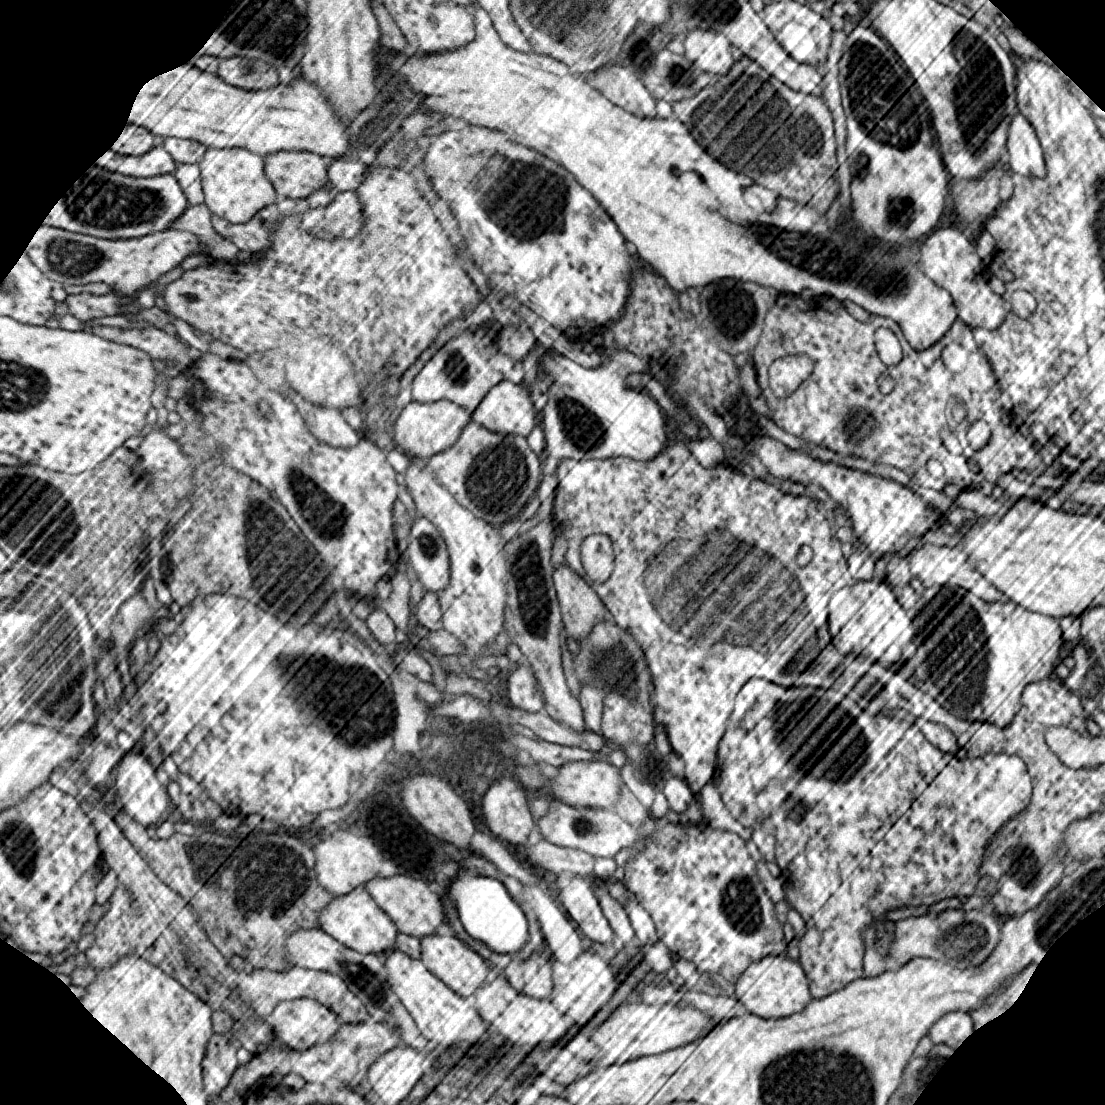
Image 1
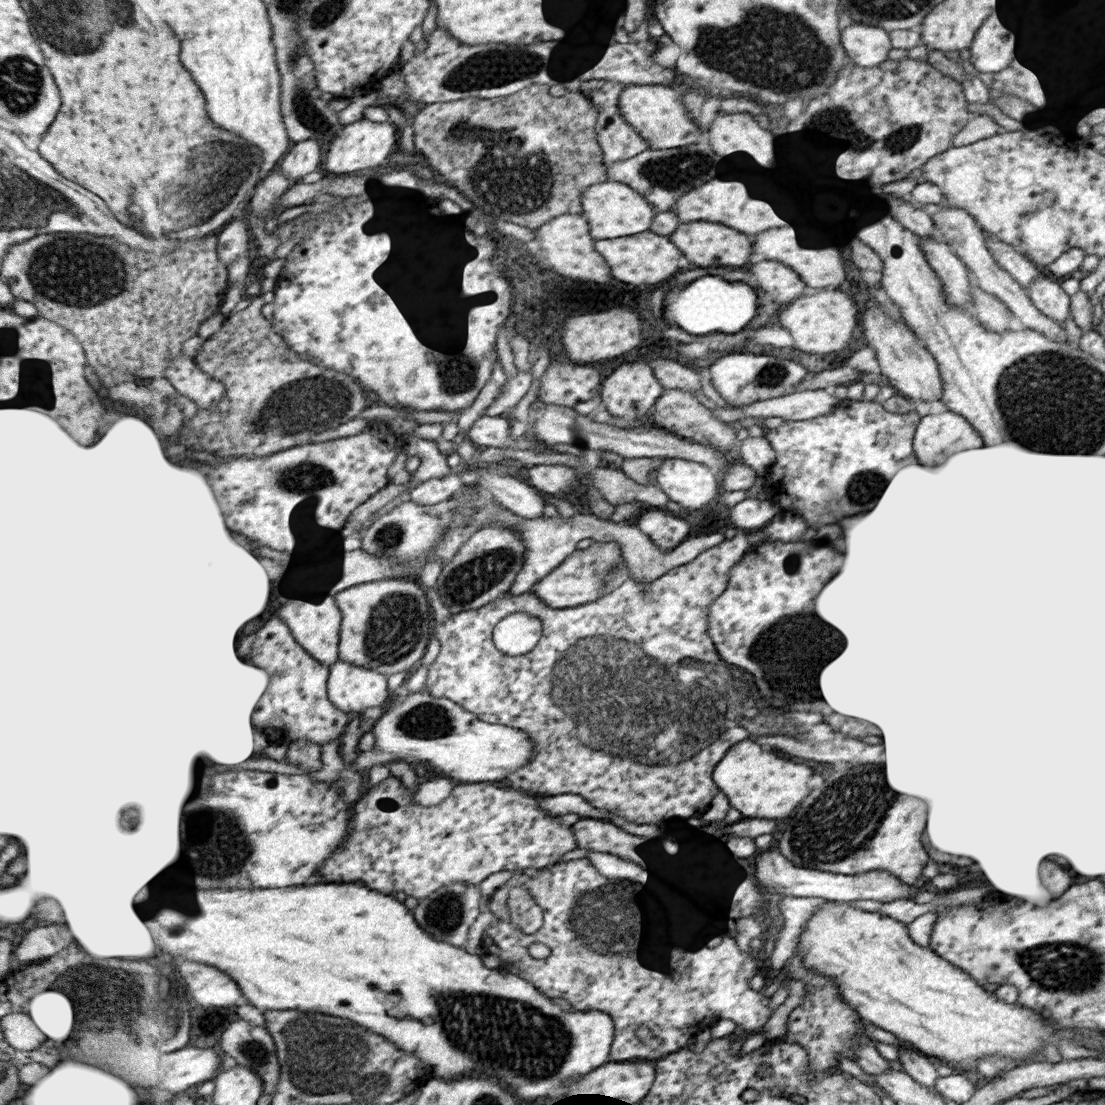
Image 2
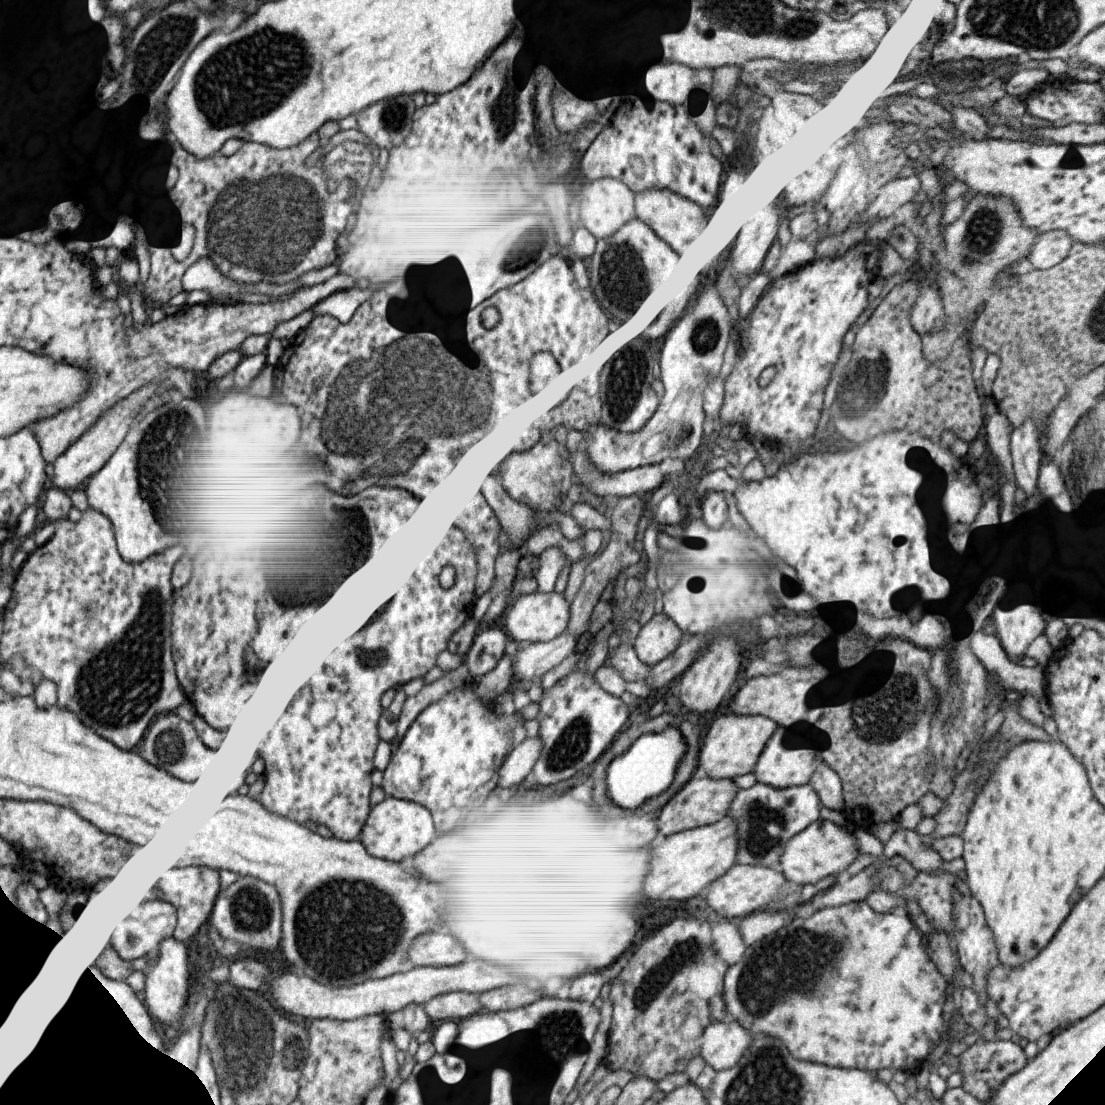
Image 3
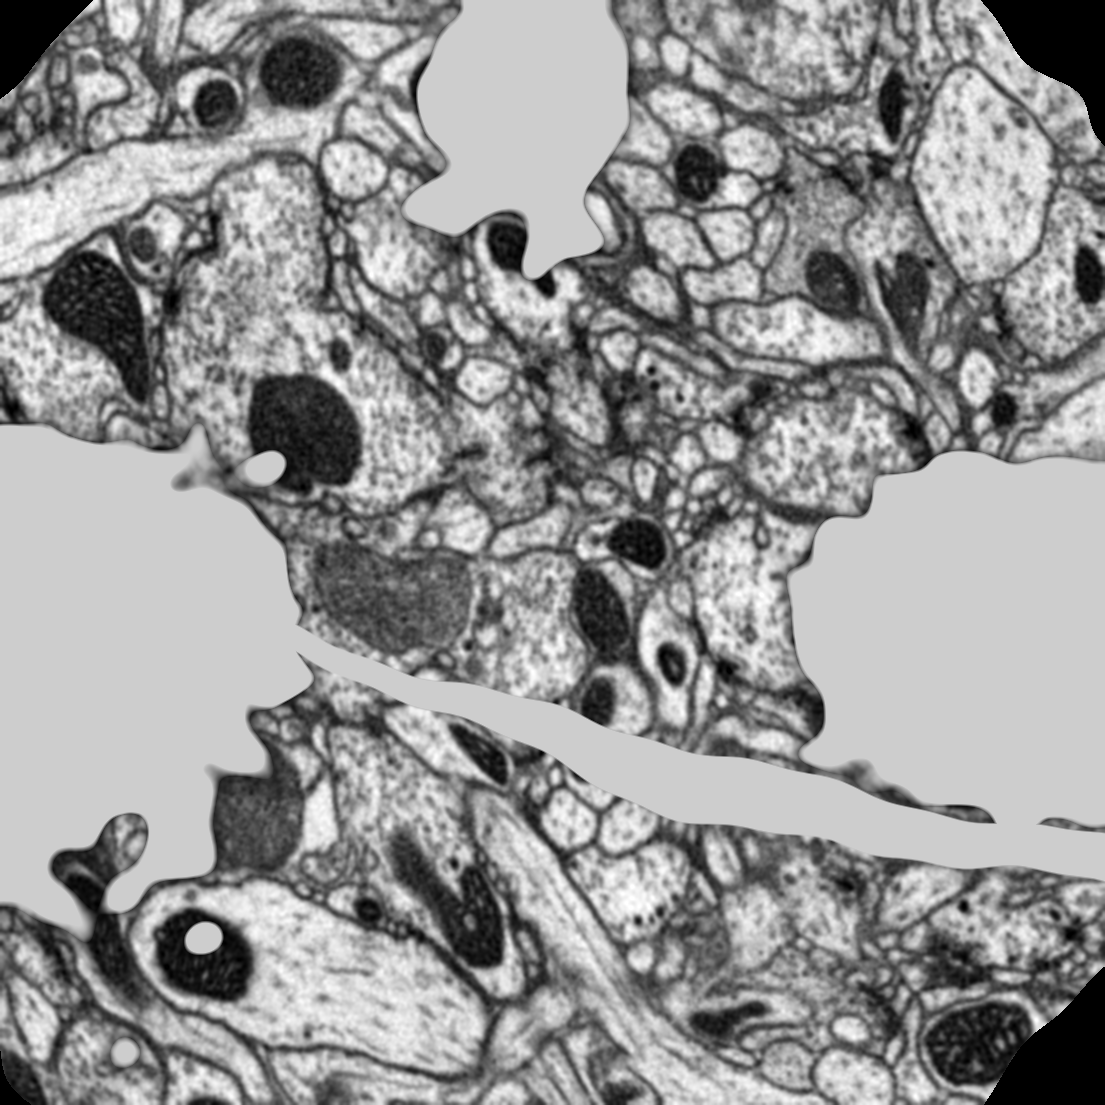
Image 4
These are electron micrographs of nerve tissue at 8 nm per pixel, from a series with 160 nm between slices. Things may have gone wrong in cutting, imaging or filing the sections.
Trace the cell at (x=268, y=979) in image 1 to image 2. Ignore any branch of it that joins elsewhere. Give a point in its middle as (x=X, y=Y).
(x=621, y=141)

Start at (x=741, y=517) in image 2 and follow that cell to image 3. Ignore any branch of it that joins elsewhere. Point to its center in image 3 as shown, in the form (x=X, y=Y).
(x=486, y=650)

